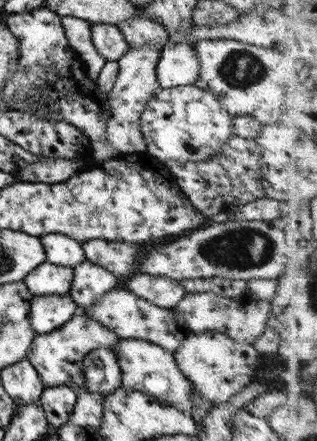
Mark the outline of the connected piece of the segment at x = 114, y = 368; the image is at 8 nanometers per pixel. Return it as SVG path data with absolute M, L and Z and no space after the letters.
M108 348L87 352L81 360L81 369L85 380L83 390L101 394L103 398L115 388L122 387L115 354Z

